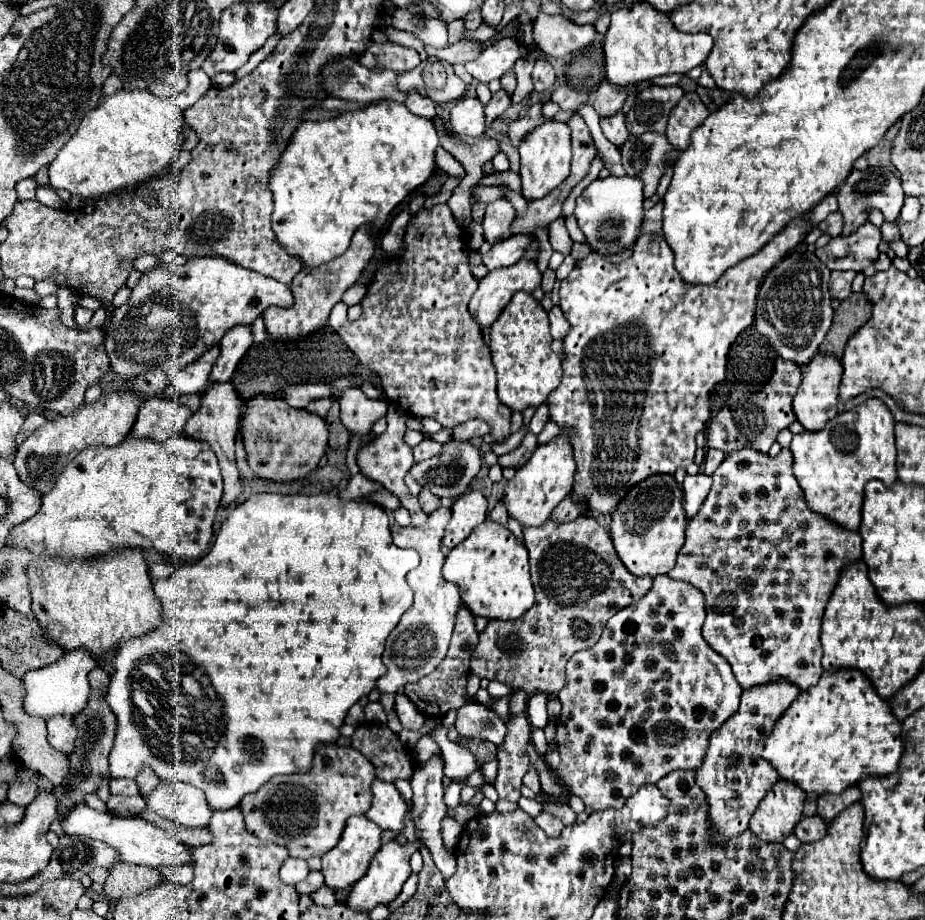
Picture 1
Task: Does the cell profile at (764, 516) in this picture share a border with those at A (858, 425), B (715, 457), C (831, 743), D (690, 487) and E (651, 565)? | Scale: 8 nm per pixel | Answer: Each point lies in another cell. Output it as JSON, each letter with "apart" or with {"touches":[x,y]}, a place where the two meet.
{"A":{"touches":[807,503]},"B":{"touches":[719,465]},"C":{"touches":[814,684]},"D":{"touches":[704,500]},"E":{"touches":[679,549]}}

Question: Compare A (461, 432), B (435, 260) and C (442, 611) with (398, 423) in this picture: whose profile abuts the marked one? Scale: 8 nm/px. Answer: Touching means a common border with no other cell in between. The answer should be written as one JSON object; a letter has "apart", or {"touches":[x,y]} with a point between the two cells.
{"A":"apart","B":{"touches":[400,408]},"C":{"touches":[421,523]}}

